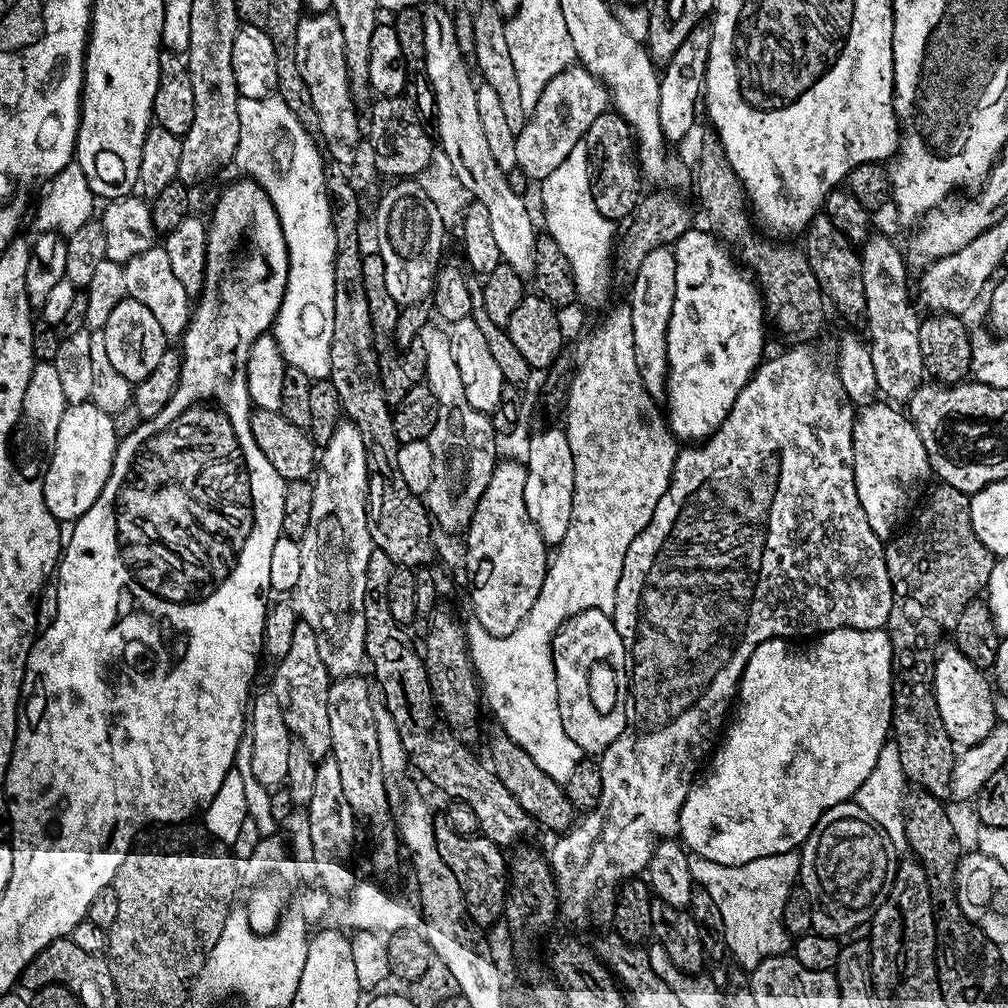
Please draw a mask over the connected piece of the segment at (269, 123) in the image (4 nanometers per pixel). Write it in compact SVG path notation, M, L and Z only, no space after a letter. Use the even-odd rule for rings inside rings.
M273 94L259 101L258 108L260 112L254 113L253 116L241 115L240 141L234 164L235 167L238 166L244 171L241 173L255 180L256 185L267 194L268 202L276 211L279 235L288 247L288 281L280 308L276 312L276 322L272 325L270 332L276 339L276 345L287 367L302 370L302 374L306 374L311 381L327 380L332 375L330 342L334 338L336 235L330 218L330 202L324 181L326 160L313 133L307 132L302 122L298 122L294 114L290 114L286 102L282 102L280 95Z

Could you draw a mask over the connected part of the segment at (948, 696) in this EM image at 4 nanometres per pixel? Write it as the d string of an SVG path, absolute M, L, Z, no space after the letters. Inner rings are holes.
M944 646L937 651L932 690L936 694L938 714L942 714L946 734L950 734L953 745L961 749L969 748L985 740L996 729L998 717L996 700L992 697L993 681L986 675L985 669L974 666L962 650Z

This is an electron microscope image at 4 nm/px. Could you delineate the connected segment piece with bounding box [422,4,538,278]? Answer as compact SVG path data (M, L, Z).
M440 4L423 5L426 34L424 42L424 59L422 67L428 75L428 84L434 117L436 116L436 132L438 148L444 151L456 180L472 195L475 203L486 206L490 213L490 227L500 259L511 266L519 276L531 277L536 271L536 237L538 232L530 226L529 215L519 191L508 185L509 173L502 171L498 162L494 162L494 154L490 154L490 146L486 143L486 134L482 131L482 121L478 119L477 85L472 84L473 73L466 61L465 53L460 51L456 37L456 21L453 13L447 12Z

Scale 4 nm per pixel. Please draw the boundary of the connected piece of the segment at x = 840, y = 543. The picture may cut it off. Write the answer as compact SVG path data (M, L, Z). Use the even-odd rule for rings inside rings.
M811 347L789 348L792 348L789 352L784 352L781 356L769 355L761 363L746 382L746 386L742 386L738 398L734 398L730 414L726 414L724 421L711 436L703 442L681 447L677 451L672 481L666 494L662 494L660 501L654 504L654 514L650 522L642 530L642 534L638 534L638 538L630 542L630 550L626 550L626 562L618 578L616 601L610 609L610 615L618 634L622 634L622 642L630 661L630 723L614 743L599 753L602 794L598 802L591 810L585 811L567 832L555 837L556 845L550 851L552 876L556 880L558 912L572 924L586 923L591 912L596 912L598 919L607 921L616 909L616 894L620 885L625 880L639 877L647 869L652 852L661 838L672 838L679 833L680 811L697 779L696 767L705 763L722 732L722 724L720 728L716 720L729 715L750 654L754 654L754 650L758 650L762 642L781 638L812 638L819 633L839 628L874 630L884 628L888 623L892 605L892 583L884 561L886 548L878 534L870 530L870 522L866 522L866 514L862 514L862 502L858 502L858 490L854 486L852 431L857 409L848 399L835 367L828 365L827 368L824 364L816 364L815 354L808 349Z

